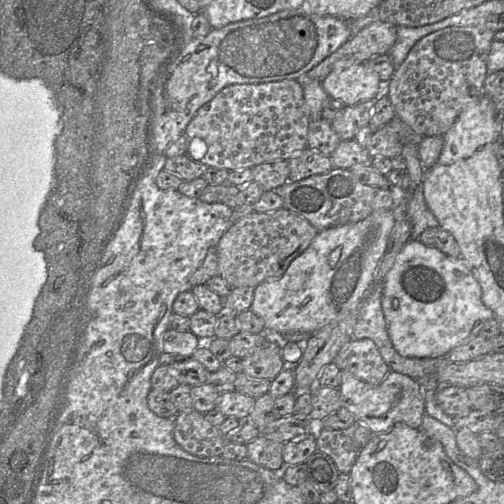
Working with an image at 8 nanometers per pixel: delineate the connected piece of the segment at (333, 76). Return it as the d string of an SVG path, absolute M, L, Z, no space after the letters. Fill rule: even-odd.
M341 60L321 81L324 91L336 100L342 101L345 106L353 106L366 100L372 100L380 85L378 74L365 64L356 64L352 61Z

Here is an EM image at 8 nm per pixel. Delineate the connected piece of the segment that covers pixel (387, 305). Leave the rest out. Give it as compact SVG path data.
M410 239L396 256L384 280L382 310L395 350L404 357L443 357L461 343L477 336L494 313L483 303L479 282L461 257L451 257L418 239Z

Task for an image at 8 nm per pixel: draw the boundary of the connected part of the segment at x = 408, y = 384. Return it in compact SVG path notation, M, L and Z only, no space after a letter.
M346 370L340 371L340 377L341 384L338 390L342 406L374 434L387 432L396 424L405 424L414 429L421 426L423 416L426 414L424 393L422 386L413 378L390 371L380 384L371 385Z

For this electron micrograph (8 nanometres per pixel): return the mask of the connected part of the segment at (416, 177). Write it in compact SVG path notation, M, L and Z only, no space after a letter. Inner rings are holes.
M406 143L401 155L410 176L409 188L404 193L405 202L395 202L391 210L375 211L359 222L318 231L306 250L291 261L281 277L263 281L254 288L250 310L263 319L266 332L276 335L313 333L340 319L365 297L395 222L407 218L411 194L422 185L425 169L418 155L418 145Z

